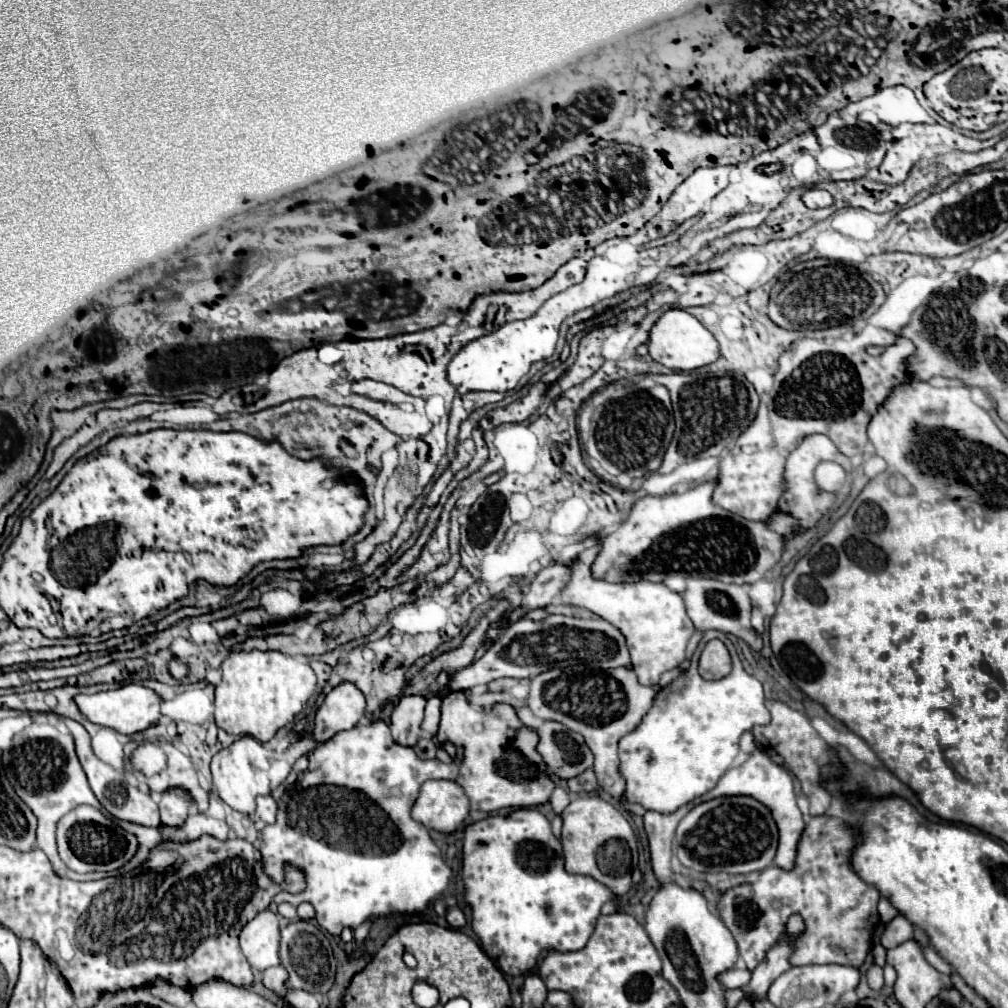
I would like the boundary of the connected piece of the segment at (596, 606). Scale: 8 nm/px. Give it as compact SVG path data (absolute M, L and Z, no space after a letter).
M599 546L581 552L573 564L571 582L563 588L563 602L569 606L587 608L613 626L617 626L625 638L631 652L633 670L643 686L653 686L659 682L661 674L677 668L685 660L685 648L695 632L691 618L687 616L683 598L677 592L671 592L665 584L655 582L637 582L631 586L609 584L603 580L591 578L591 562L599 554Z

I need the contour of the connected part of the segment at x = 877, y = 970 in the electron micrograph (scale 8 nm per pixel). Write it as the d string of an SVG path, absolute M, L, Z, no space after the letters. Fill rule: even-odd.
M873 964L873 966L869 968L869 972L867 972L867 982L869 982L871 990L879 992L879 990L883 988L883 968L877 966L877 964Z

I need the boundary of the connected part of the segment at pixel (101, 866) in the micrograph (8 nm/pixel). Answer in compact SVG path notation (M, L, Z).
M77 806L57 822L57 848L61 860L75 872L113 872L123 868L139 850L133 834L121 830L109 816L93 806Z

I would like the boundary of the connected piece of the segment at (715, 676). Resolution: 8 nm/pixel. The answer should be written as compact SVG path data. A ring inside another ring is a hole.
M711 640L701 652L699 674L705 680L721 680L731 672L731 658L723 642Z

